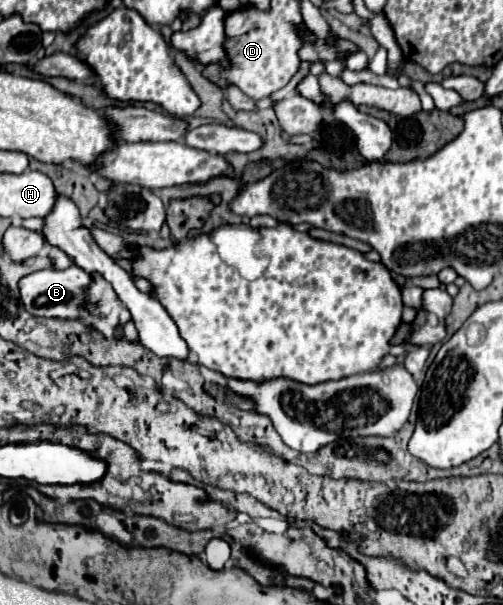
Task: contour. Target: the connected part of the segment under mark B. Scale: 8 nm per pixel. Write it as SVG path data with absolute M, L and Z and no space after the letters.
M70 265L64 271L58 269L42 269L32 275L26 275L20 281L20 297L28 313L34 317L58 317L58 319L78 319L82 315L82 289L90 285L90 275L84 273L78 265Z

